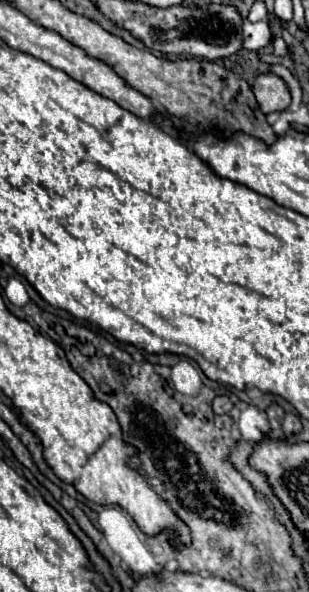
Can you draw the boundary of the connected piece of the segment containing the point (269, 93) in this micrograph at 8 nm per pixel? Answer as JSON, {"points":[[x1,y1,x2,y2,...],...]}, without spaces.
{"points":[[272,73,258,75,252,85,252,91,256,95,256,101,258,101,262,113,284,111,284,109,288,109,288,105,292,101,286,81,278,75,272,75]]}

